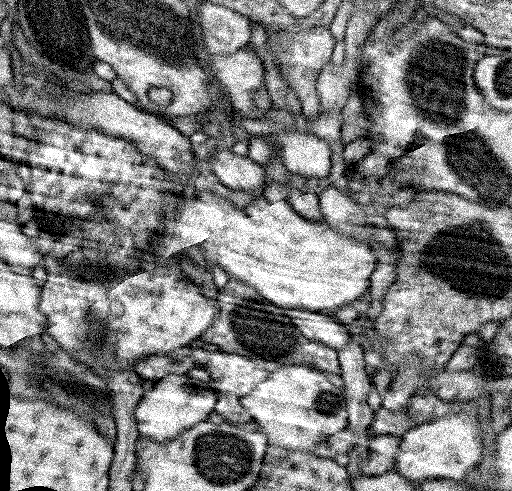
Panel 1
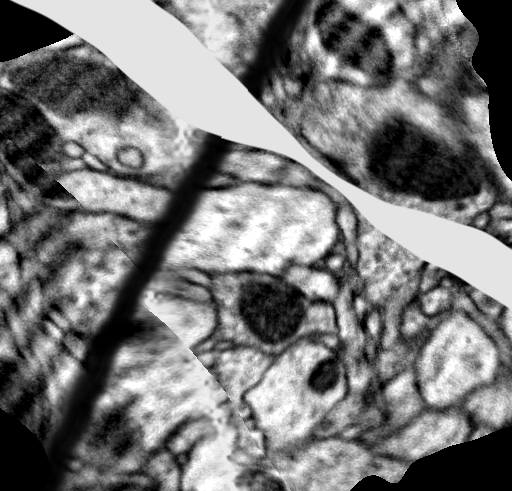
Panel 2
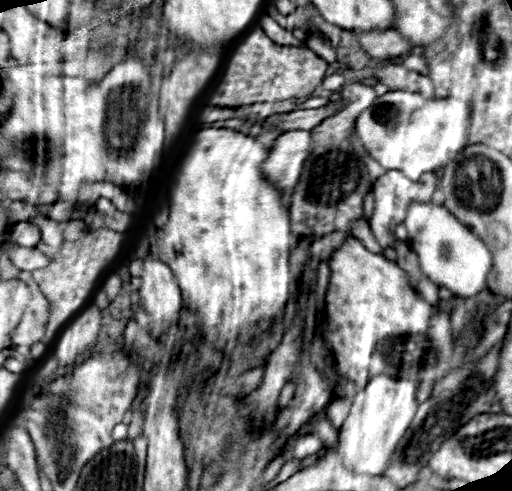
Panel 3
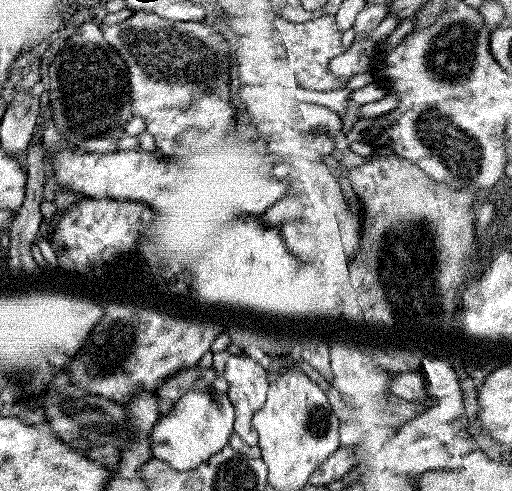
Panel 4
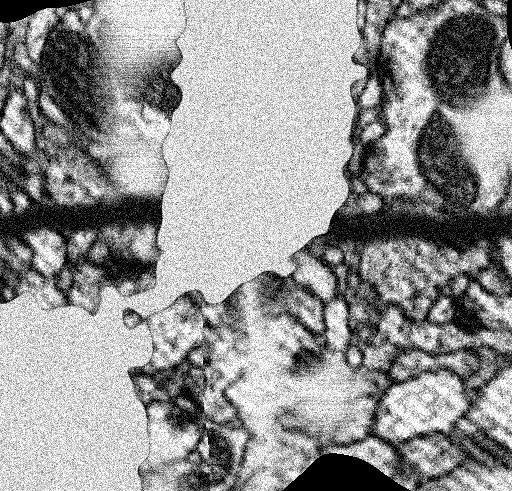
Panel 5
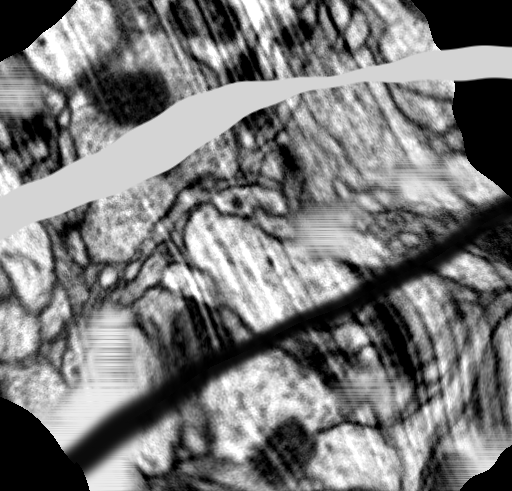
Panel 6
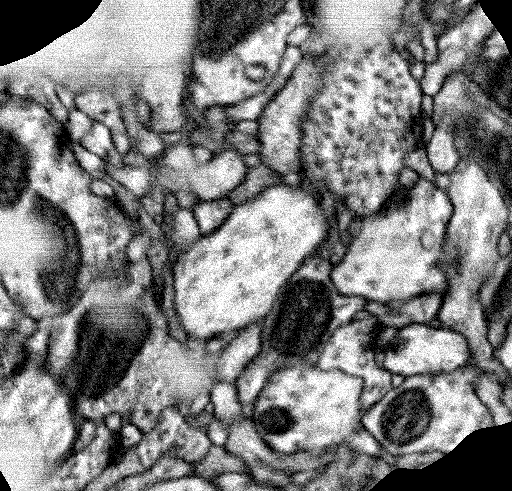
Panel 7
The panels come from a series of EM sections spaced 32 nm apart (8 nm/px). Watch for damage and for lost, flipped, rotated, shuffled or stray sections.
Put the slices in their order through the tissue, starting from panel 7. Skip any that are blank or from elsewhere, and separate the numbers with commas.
7, 5, 1, 2, 4, 6, 3

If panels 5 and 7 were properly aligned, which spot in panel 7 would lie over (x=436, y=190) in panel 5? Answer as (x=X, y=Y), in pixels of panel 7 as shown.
(x=76, y=272)

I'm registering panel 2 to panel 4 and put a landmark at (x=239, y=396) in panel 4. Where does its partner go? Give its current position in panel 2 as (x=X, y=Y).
(x=230, y=382)

